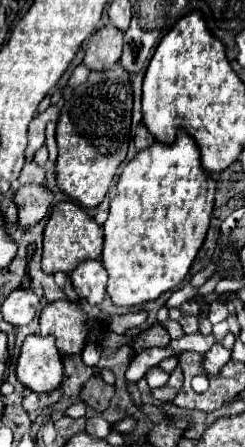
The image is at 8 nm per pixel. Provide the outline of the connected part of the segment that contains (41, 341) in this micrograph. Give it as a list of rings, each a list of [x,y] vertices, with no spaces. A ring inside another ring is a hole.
[[[28,335],[16,361],[16,379],[36,393],[46,393],[58,389],[62,377],[64,367],[54,337]]]

